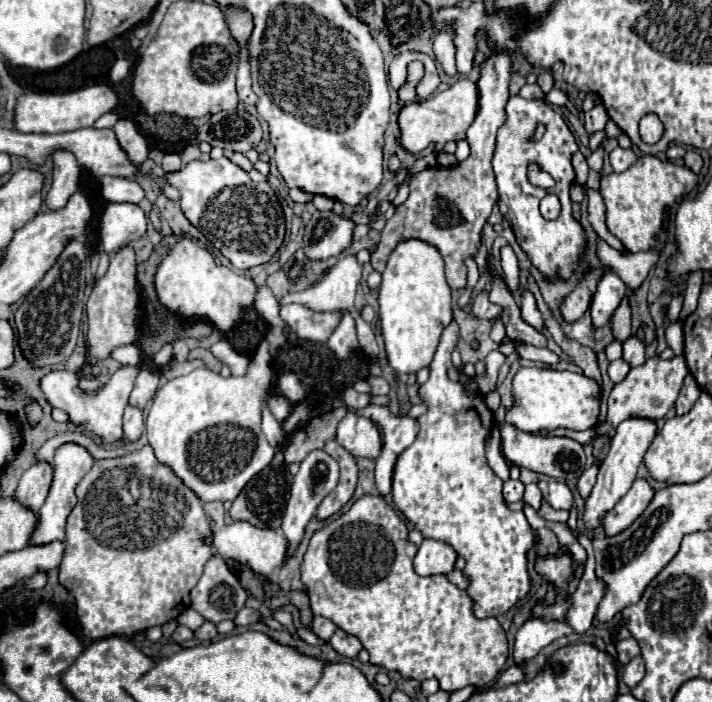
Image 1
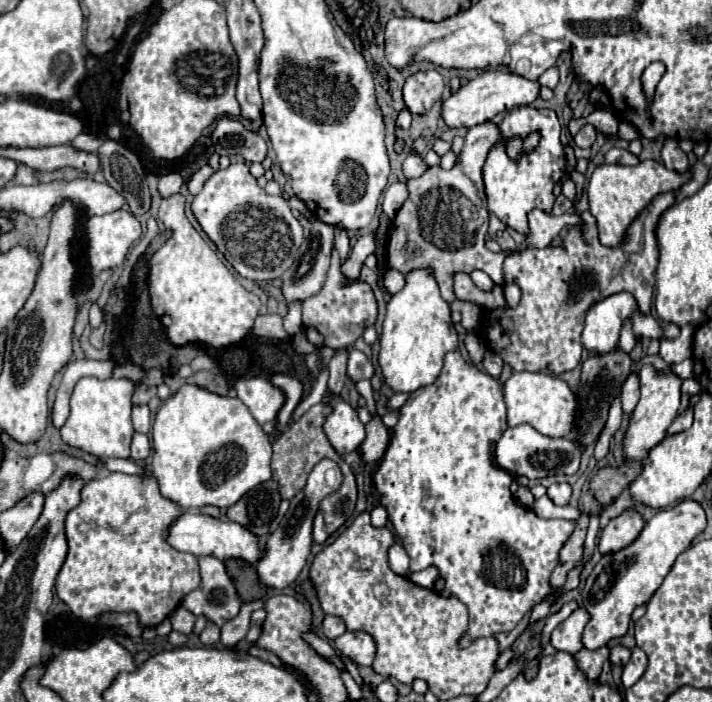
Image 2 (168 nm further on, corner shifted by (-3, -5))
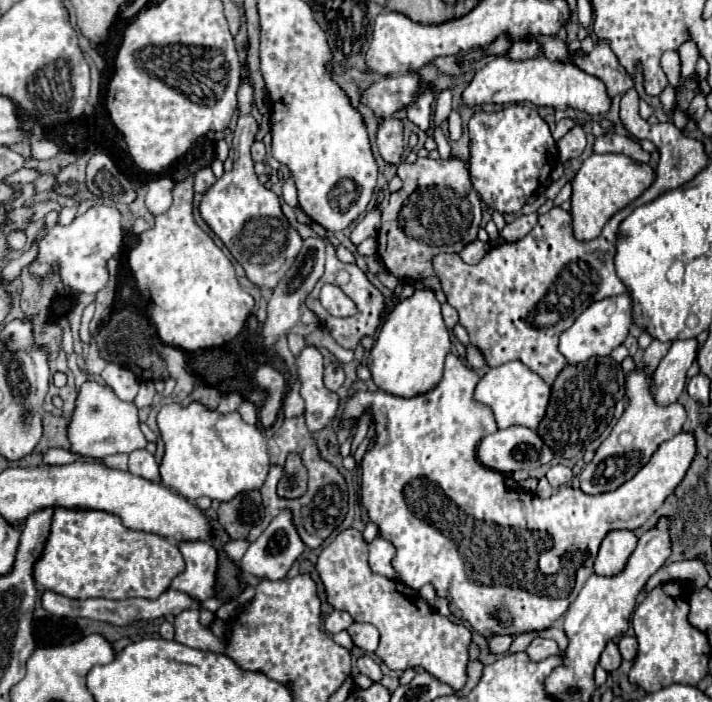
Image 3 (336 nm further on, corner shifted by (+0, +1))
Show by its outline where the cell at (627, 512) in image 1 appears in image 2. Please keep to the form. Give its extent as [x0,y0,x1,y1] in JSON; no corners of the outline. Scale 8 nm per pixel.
[598,509,644,555]

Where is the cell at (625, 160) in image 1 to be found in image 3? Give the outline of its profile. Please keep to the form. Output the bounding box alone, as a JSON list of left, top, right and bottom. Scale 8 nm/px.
[593,133,651,163]

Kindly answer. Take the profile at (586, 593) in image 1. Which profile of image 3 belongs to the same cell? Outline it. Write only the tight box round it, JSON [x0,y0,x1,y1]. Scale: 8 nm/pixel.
[525,637,559,661]

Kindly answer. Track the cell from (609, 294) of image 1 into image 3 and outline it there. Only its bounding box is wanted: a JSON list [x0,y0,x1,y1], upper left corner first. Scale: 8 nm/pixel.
[557,293,631,365]

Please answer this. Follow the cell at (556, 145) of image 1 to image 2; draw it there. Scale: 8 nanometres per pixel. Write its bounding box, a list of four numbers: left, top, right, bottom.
[484,105,566,235]

